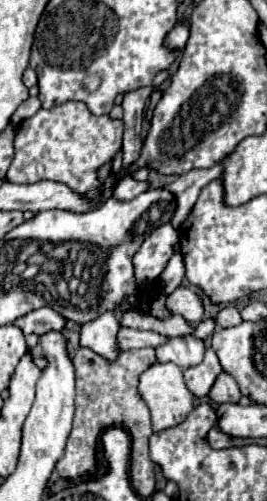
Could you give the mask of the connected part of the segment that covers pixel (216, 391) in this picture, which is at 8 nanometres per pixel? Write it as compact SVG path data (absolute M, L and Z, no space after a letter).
M221 373L215 381L215 385L211 387L209 391L209 397L215 401L215 403L239 403L241 399L241 391L237 387L237 381L227 375L227 373Z

